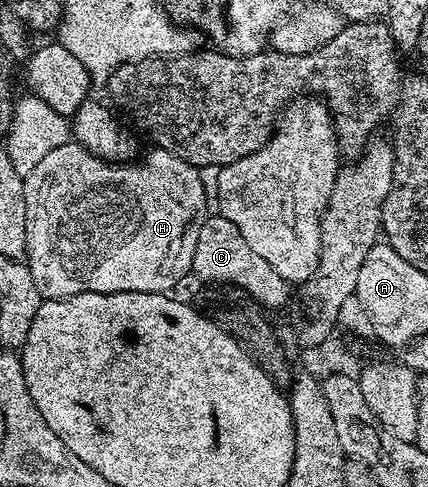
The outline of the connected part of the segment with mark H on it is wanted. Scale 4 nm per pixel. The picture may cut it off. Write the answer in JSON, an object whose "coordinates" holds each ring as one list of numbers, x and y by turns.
{"coordinates":[[69,142,58,146,58,150,50,150,24,176,26,263,44,300,61,300,83,292,168,294,184,275,189,275,196,241,193,229,204,225,209,211,200,169,161,148,153,147,151,151,144,160,119,164,90,154,81,144]]}

